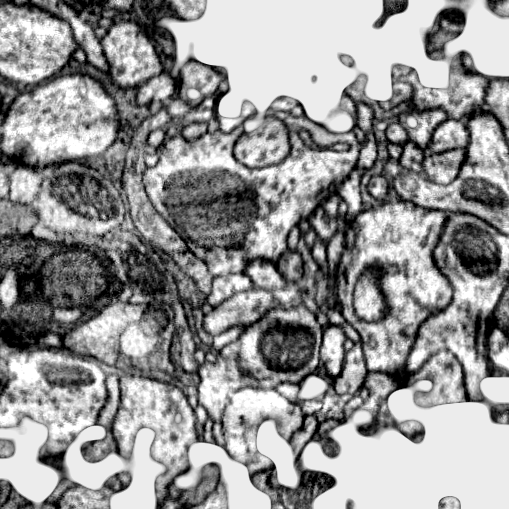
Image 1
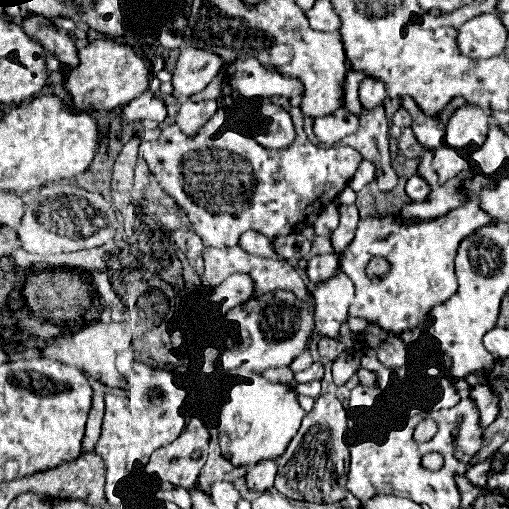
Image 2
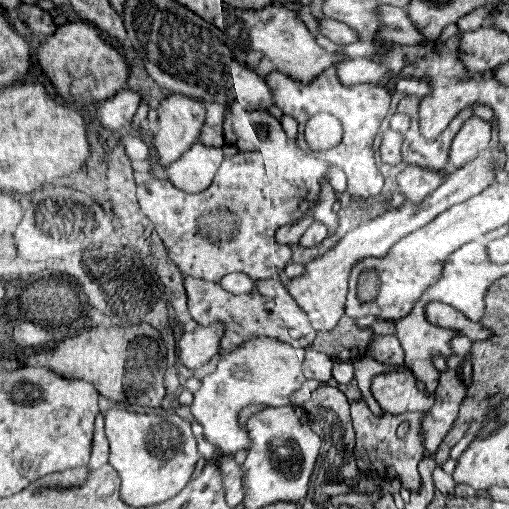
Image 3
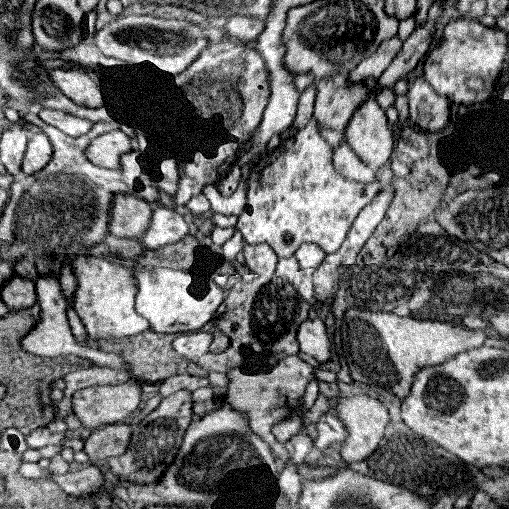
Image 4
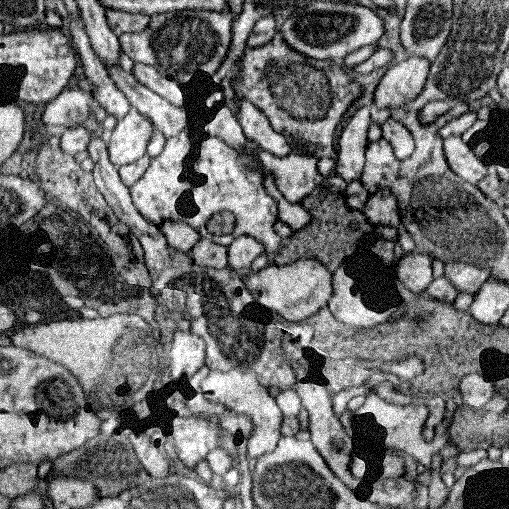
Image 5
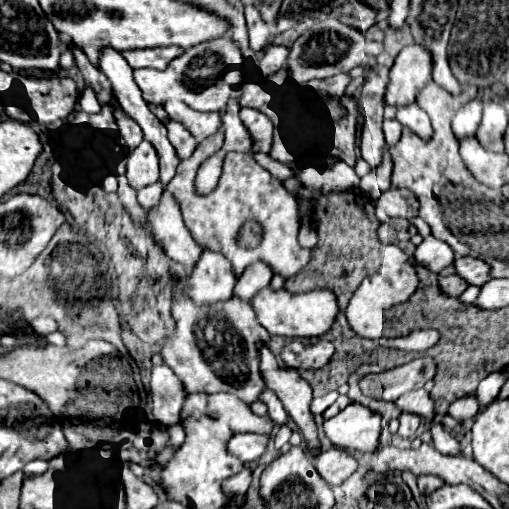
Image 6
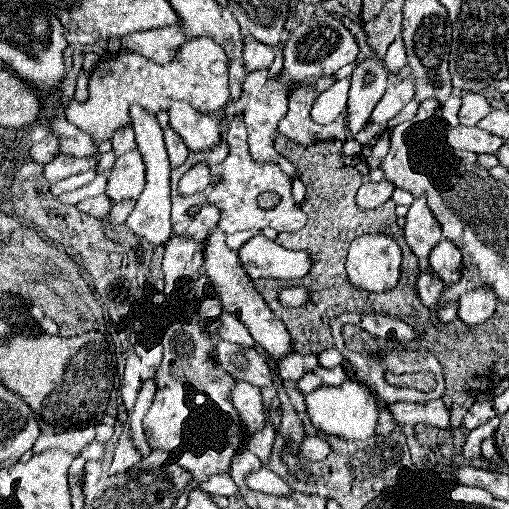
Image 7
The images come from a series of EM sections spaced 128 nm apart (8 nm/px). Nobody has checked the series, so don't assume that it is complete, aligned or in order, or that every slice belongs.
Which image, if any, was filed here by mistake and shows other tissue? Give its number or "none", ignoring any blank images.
none

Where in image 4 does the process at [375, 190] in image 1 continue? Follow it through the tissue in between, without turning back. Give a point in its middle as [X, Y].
[227, 100]

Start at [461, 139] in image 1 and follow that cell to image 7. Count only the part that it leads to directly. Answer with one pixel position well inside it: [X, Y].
[470, 138]

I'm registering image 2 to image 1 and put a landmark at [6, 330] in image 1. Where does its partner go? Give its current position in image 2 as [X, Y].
[5, 341]

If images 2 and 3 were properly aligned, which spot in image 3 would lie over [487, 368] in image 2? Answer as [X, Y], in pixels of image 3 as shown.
[472, 365]

